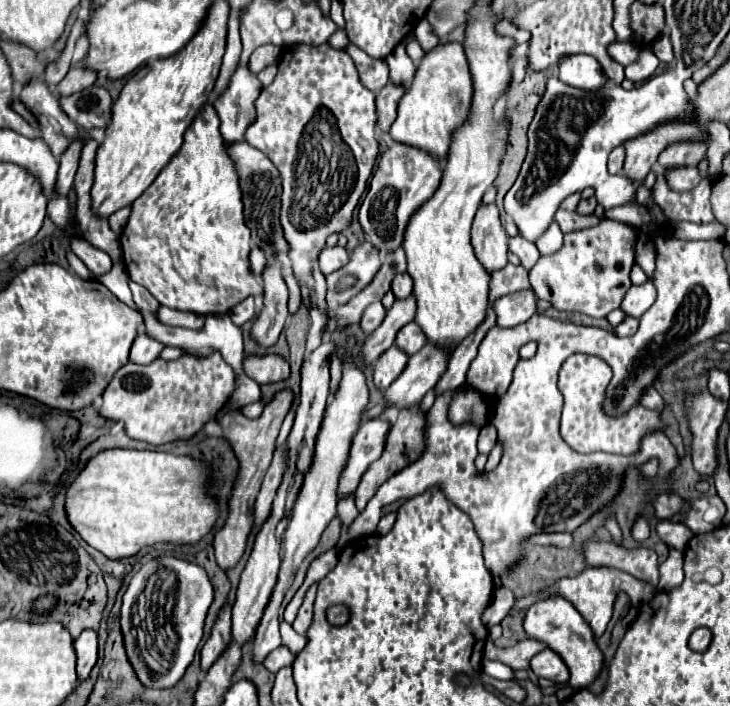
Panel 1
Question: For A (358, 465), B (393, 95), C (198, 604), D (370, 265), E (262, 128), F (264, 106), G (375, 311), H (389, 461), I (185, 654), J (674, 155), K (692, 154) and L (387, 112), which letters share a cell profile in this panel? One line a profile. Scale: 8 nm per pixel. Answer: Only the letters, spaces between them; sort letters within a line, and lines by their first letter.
A
B L
C I
D
E F
G
H
J K

